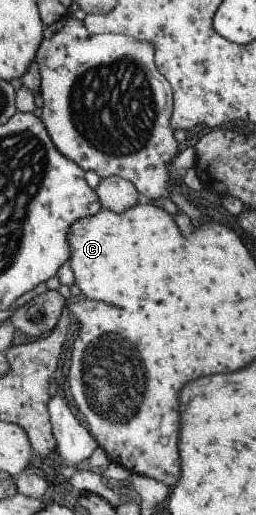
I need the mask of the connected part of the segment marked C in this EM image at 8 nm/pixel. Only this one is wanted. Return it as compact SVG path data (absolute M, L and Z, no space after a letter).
M142 201L129 206L120 214L101 207L101 211L95 215L78 219L69 228L69 265L74 273L75 284L85 297L115 307L140 308L141 301L136 301L133 295L135 293L143 295L149 281L153 281L153 285L155 285L155 287L151 285L149 299L165 299L165 287L161 287L161 285L173 283L173 279L177 279L177 269L179 269L179 259L181 259L181 239L183 239L183 235L175 224L173 215L161 207Z

